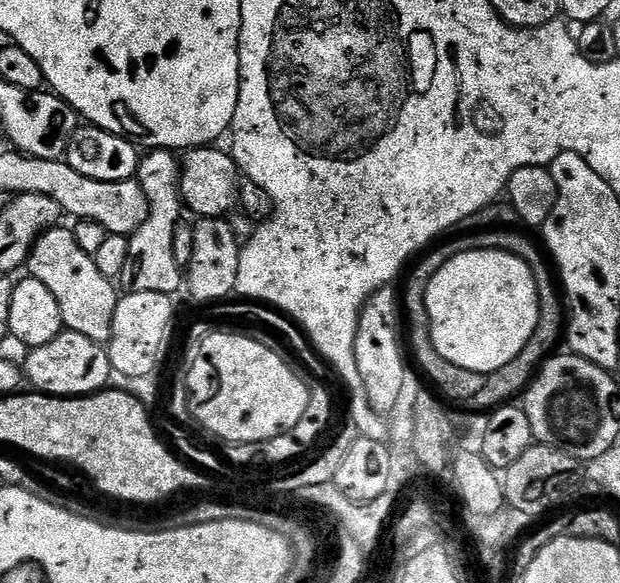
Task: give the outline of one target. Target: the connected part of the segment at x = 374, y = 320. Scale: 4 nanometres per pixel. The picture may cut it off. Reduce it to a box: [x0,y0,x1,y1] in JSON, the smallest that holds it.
[356,288,408,415]

